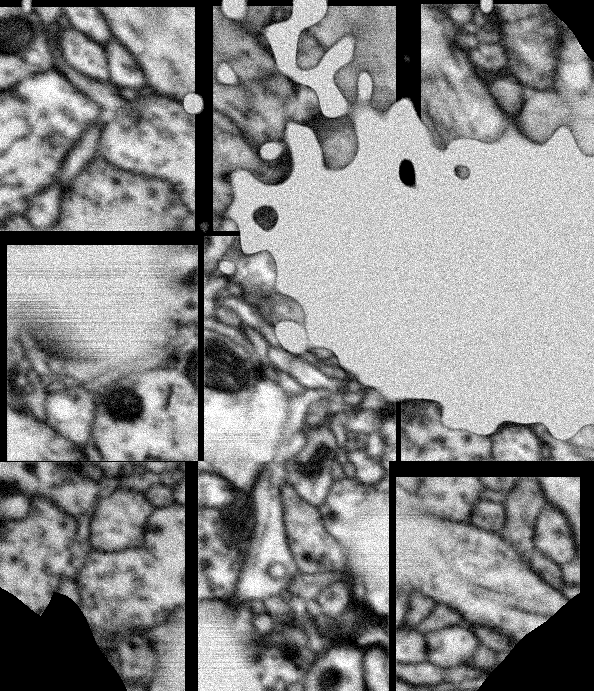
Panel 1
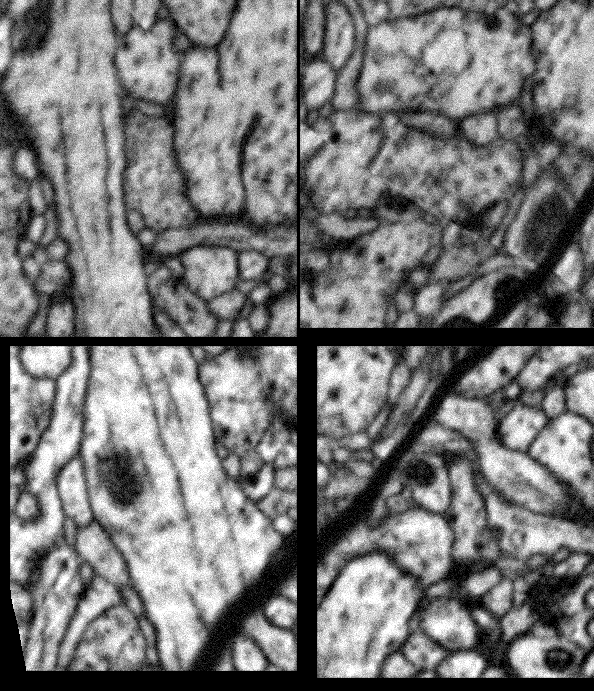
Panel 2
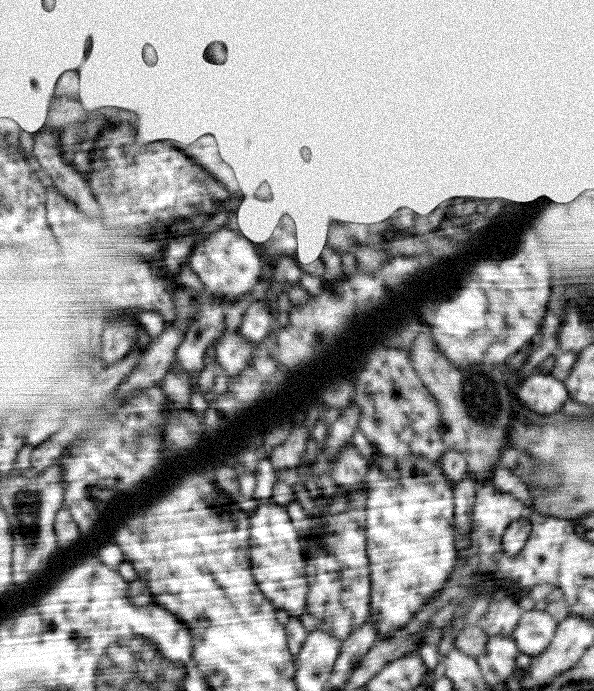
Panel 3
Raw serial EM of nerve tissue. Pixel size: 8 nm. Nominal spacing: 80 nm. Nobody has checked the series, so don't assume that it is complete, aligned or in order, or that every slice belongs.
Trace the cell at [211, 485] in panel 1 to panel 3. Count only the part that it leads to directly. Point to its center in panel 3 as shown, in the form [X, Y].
[541, 395]

